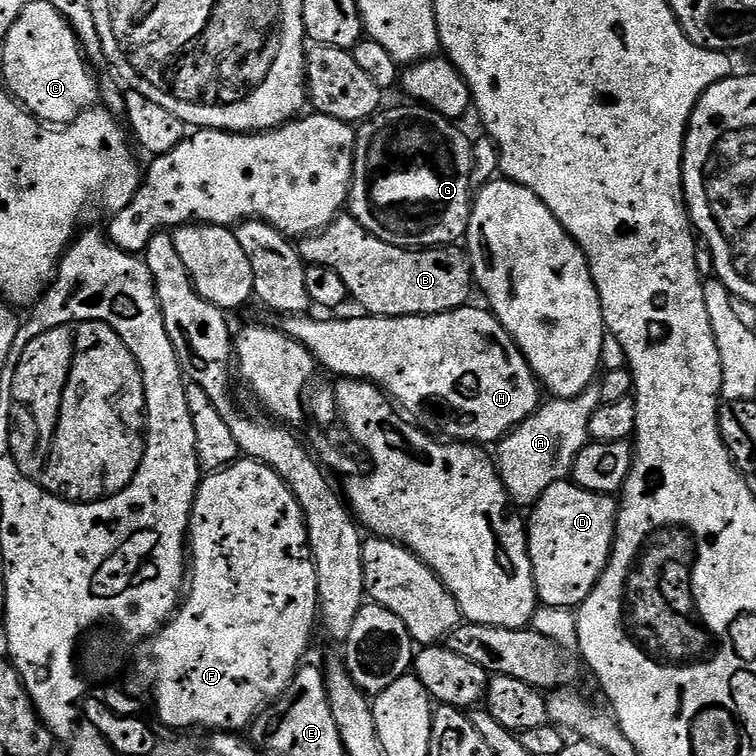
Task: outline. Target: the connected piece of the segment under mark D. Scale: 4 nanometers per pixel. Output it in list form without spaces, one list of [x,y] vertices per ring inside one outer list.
[[[571,479],[560,480],[554,486],[550,486],[550,490],[546,490],[535,504],[531,505],[529,515],[526,520],[526,531],[528,533],[528,553],[530,554],[530,562],[532,563],[532,573],[534,574],[534,582],[536,583],[536,594],[539,603],[546,608],[570,608],[573,610],[579,609],[583,604],[584,599],[588,597],[594,590],[594,586],[600,581],[600,575],[604,573],[604,567],[608,565],[608,558],[612,555],[612,541],[616,539],[616,513],[618,504],[611,495],[602,492],[591,492],[590,490],[582,490],[573,484]]]

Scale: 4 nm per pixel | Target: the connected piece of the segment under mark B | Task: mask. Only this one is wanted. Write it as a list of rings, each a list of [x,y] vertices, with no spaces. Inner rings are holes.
[[[341,214],[322,232],[314,232],[299,241],[300,259],[305,265],[329,267],[336,271],[348,287],[351,299],[361,304],[365,313],[374,316],[432,316],[435,312],[452,312],[469,303],[474,292],[471,259],[456,246],[441,246],[427,250],[399,248],[372,236],[351,214]]]

